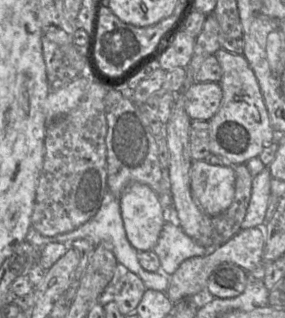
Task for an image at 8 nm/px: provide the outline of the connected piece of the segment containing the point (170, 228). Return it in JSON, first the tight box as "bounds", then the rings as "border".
{"bounds":[152,215,217,275],"border":[[[168,215],[158,242],[152,250],[159,257],[162,269],[172,275],[186,259],[209,255],[217,247],[204,247],[196,243],[182,230],[177,221]]]}

